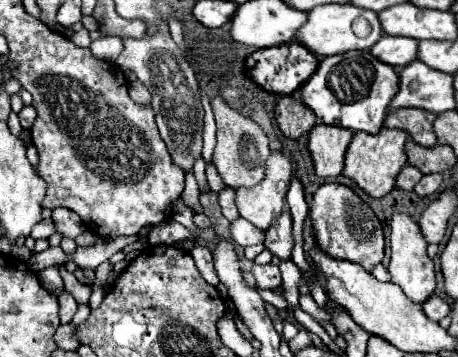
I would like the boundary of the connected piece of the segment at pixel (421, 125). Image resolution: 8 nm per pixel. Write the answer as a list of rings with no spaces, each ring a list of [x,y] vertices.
[[[400,108],[396,112],[390,112],[386,116],[384,126],[386,128],[400,128],[404,132],[410,134],[410,138],[414,142],[418,142],[420,146],[434,146],[436,134],[434,134],[434,124],[436,114],[428,112],[428,110],[420,110],[420,108]]]

